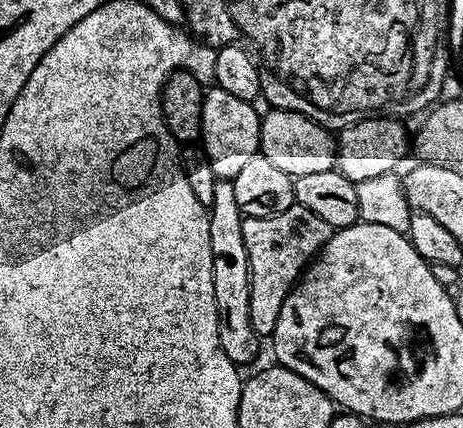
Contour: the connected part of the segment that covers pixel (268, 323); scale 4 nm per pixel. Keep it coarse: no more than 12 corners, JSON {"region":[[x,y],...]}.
{"region":[[300,204],[245,216],[250,326],[271,337],[282,302],[334,229]]}

